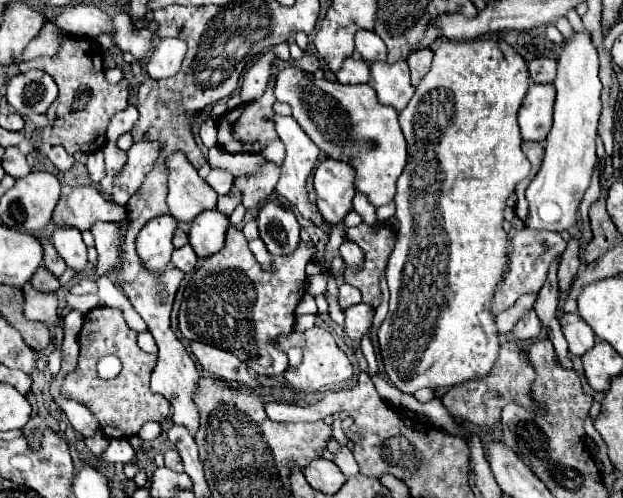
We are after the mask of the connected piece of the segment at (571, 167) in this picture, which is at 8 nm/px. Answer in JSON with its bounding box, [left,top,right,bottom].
[524,34,602,232]

